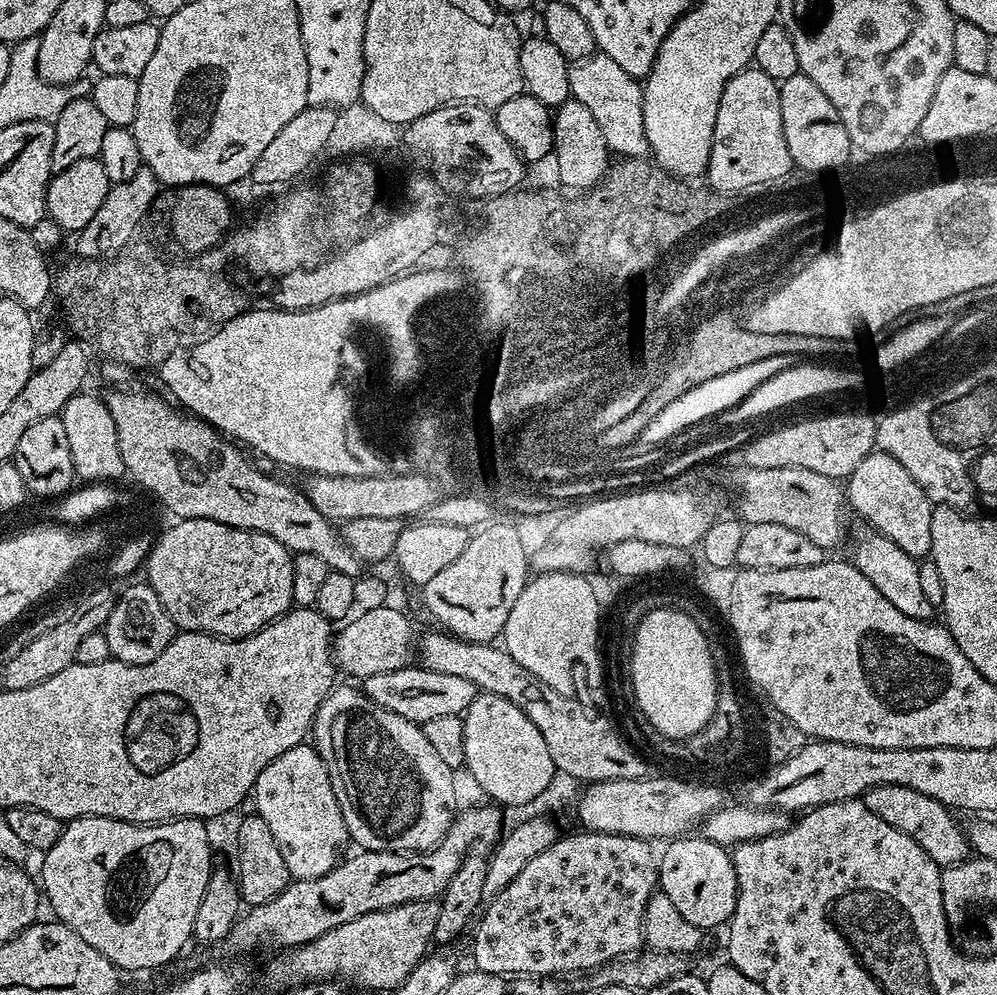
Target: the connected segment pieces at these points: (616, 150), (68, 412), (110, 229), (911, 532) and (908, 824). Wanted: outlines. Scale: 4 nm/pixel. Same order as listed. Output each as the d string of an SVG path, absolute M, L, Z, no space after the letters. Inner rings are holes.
M595 52L569 67L568 81L569 95L589 107L590 114L601 127L609 151L621 157L645 157L649 153L642 119L643 87L635 77L626 74L608 55Z
M84 395L72 396L62 411L75 475L84 482L123 481L122 478L125 479L126 473L118 446L118 430L114 426L114 418L101 397L99 400L96 396Z
M141 167L130 178L121 184L112 184L106 194L106 202L98 209L98 214L90 218L90 222L75 237L76 252L88 262L96 262L101 258L116 258L129 247L130 241L137 235L144 221L144 208L152 199L155 188L161 184L160 179L149 168ZM108 256L108 257L100 257Z
M879 450L862 458L846 478L846 500L851 511L853 508L869 524L867 527L871 531L890 538L890 542L906 550L906 554L924 558L931 553L930 518L934 505L930 498L926 498L922 486L910 478L906 466L902 466L898 458Z
M883 784L881 788L871 788L864 793L862 799L873 814L882 818L882 822L894 826L894 830L902 830L904 836L914 838L914 842L922 846L924 856L935 864L947 866L969 859L970 849L965 829L956 825L956 820L952 817L955 815L942 802L926 794L918 794L918 790L889 784Z

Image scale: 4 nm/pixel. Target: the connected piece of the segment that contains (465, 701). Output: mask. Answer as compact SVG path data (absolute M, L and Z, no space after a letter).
M419 666L390 670L386 674L370 674L363 677L362 690L378 707L421 726L430 722L430 718L438 718L442 714L460 716L478 695L476 687L466 682L466 678L458 678L455 674L438 674L434 670Z

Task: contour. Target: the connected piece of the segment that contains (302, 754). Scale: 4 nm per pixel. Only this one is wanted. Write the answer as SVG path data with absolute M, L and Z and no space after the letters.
M305 742L298 746L294 746L290 750L286 750L286 754L278 754L278 758L274 758L274 762L270 762L270 766L266 766L266 770L262 770L262 774L258 774L256 787L254 789L254 800L255 796L255 815L261 816L266 822L266 826L270 826L270 834L274 834L274 842L278 842L278 850L282 850L282 862L286 862L286 870L292 880L309 880L310 878L318 878L322 874L329 872L331 868L336 867L338 857L341 855L341 853L339 854L340 847L343 846L344 840L346 844L349 835L346 830L346 822L342 818L342 810L338 810L338 798L334 798L334 786L330 786L330 776L326 770L326 766L311 743Z

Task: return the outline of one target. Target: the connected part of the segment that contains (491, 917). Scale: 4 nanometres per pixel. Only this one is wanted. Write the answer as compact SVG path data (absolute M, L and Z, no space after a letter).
M576 830L576 833L573 836L564 836L561 835L559 838L556 839L555 842L549 846L546 850L542 850L540 853L537 854L534 858L530 858L530 862L526 862L526 866L522 866L522 870L512 882L504 890L502 890L493 900L487 901L486 907L483 909L482 915L479 917L478 923L475 925L476 928L476 941L472 944L472 960L477 969L481 972L493 972L494 974L498 974L499 976L508 976L509 974L527 974L529 976L559 976L563 977L565 974L564 972L580 972L583 968L588 968L587 970L595 969L596 965L598 964L605 964L608 960L615 960L618 956L627 956L629 954L635 953L637 949L641 947L645 943L644 939L644 906L648 903L648 897L650 893L657 887L658 884L658 856L657 853L654 851L652 853L653 845L649 843L647 840L643 840L642 838L638 838L637 836L615 836L614 834L606 834L605 832L589 832L587 830Z

